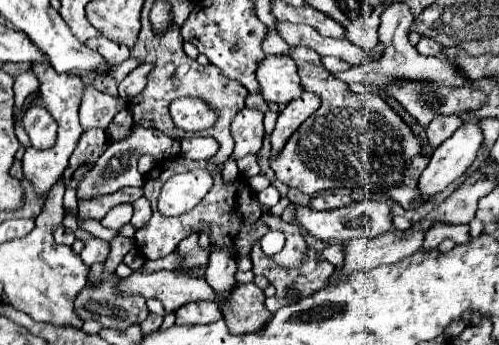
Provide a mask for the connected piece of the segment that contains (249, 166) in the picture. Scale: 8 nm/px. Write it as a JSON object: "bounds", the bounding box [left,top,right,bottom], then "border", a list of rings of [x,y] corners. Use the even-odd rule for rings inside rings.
{"bounds":[238,155,260,177],"border":[[[244,155],[242,159],[238,159],[238,169],[244,177],[252,177],[260,173],[260,165],[258,165],[258,155]]]}

